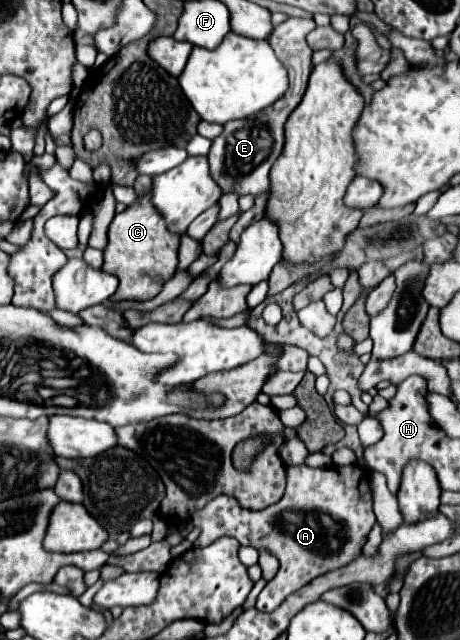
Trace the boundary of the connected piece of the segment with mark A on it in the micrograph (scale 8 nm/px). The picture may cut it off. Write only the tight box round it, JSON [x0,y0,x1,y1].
[191,465,375,613]

